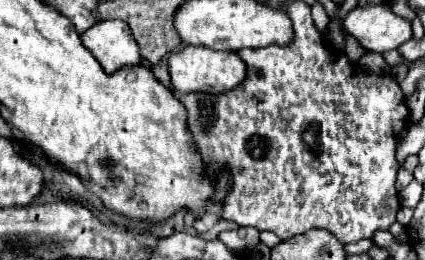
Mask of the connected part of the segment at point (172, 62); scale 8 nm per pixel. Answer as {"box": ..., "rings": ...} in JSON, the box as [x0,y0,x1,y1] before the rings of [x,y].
{"box":[168,45,246,95],"rings":[[[188,45],[176,53],[170,53],[168,71],[172,77],[172,89],[180,95],[186,95],[192,91],[220,95],[222,91],[230,91],[238,83],[244,81],[246,63],[236,53],[230,53],[230,51],[214,51],[208,47],[190,47]]]}

